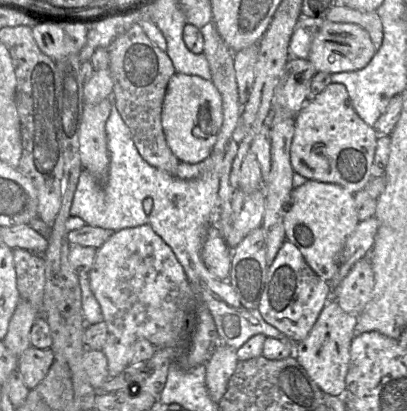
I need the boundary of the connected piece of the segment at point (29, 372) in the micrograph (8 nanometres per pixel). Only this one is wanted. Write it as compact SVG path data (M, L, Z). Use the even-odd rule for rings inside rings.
M31 345L18 357L18 371L29 390L42 381L54 360L51 348L39 349Z

